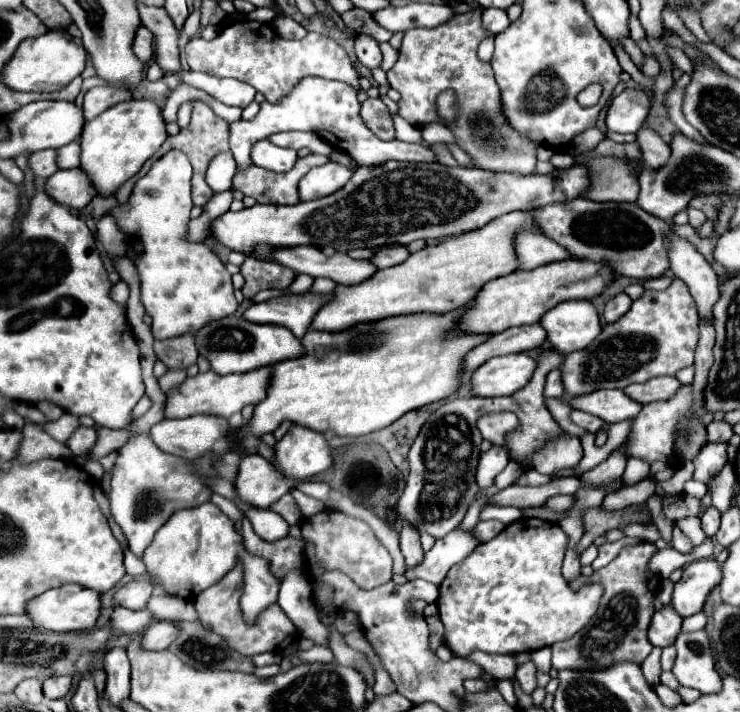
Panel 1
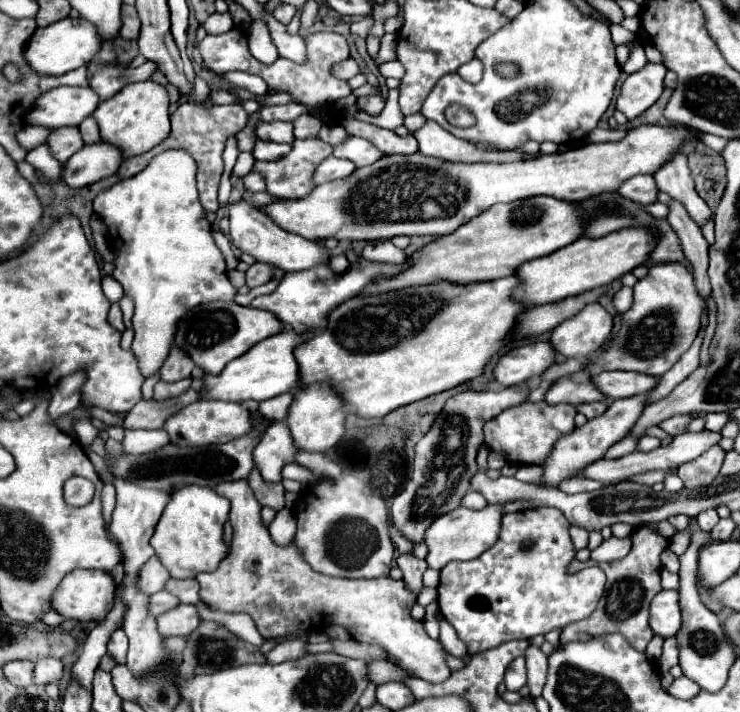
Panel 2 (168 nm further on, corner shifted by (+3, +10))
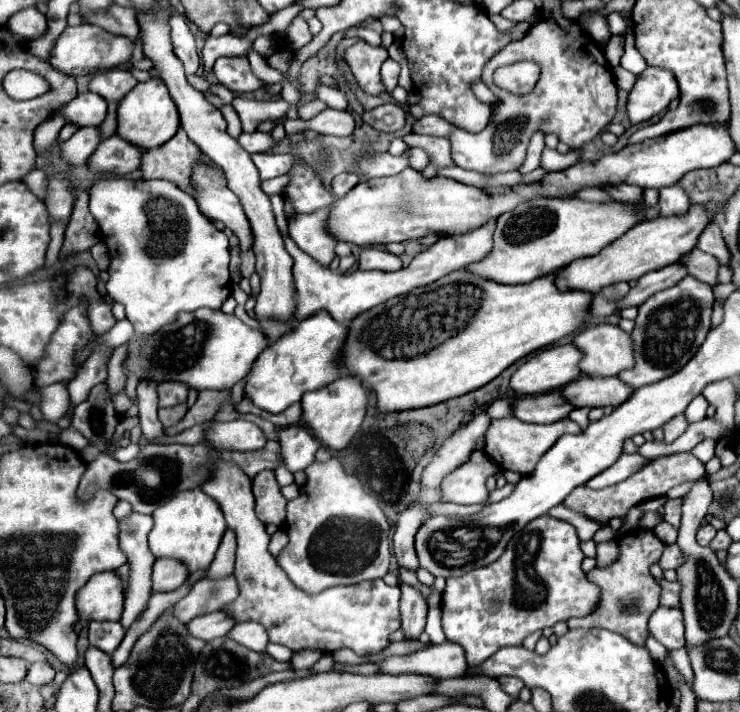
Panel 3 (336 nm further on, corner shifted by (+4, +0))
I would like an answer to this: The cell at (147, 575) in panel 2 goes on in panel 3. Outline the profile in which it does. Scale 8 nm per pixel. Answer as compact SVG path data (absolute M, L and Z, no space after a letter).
M156 558L152 568L152 590L170 592L184 584L188 578L188 568L180 560L174 558Z

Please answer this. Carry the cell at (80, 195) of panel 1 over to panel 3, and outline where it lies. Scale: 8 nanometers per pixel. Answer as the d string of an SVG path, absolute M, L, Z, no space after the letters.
M112 134L90 156L90 168L94 172L112 172L116 176L126 176L140 168L140 156L144 152L144 148L122 140L118 134Z

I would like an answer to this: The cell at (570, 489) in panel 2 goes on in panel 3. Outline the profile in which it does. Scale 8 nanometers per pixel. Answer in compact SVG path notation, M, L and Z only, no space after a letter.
M690 452L660 456L660 458L654 458L652 462L648 462L642 470L638 470L636 474L632 474L630 478L622 480L616 486L602 488L602 490L590 490L586 486L580 486L580 488L576 488L576 492L570 492L570 496L564 500L564 504L570 510L582 512L582 514L586 514L588 518L592 518L592 520L596 520L600 524L608 524L610 518L616 518L616 516L624 518L632 506L642 504L644 500L666 496L666 492L670 488L674 488L674 486L678 486L678 484L682 484L686 480L698 480L704 474L706 474L704 464L698 458L694 458Z

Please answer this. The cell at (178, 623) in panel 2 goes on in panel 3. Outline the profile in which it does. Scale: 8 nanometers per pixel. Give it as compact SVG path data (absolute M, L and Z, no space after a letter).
M220 610L220 612L212 612L212 614L194 618L192 622L188 622L188 630L192 636L208 642L208 640L220 638L220 636L226 636L234 624L236 622L230 620L230 616L224 610Z

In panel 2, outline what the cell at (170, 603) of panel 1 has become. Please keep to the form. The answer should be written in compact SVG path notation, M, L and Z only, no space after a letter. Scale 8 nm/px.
M197 602L195 604L197 610L199 610L199 616L201 620L215 620L215 622L221 622L225 624L233 634L237 634L239 638L245 638L247 642L255 644L255 646L261 646L265 640L261 638L261 634L255 630L255 624L247 618L247 614L225 614L225 612L213 612L209 610L203 602Z

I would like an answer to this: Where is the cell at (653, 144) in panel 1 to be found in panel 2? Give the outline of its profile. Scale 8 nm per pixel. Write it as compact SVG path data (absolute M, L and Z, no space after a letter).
M675 152L673 158L669 162L665 162L665 166L661 166L657 170L657 174L653 174L653 178L655 178L659 190L669 194L673 200L681 202L697 224L703 224L705 220L709 220L713 216L709 206L705 204L705 200L695 192L685 154Z

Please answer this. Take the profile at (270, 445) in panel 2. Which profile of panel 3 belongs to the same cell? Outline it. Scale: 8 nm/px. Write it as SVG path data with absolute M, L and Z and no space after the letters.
M302 424L286 426L280 430L280 446L282 458L290 472L304 470L314 462L314 454L320 448L320 442L312 436L312 432Z

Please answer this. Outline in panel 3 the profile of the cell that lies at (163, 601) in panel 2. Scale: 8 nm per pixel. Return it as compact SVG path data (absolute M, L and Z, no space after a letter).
M234 574L226 578L202 578L190 588L190 592L182 600L174 604L174 614L186 624L196 616L222 610L224 604L236 600L236 594L238 584Z

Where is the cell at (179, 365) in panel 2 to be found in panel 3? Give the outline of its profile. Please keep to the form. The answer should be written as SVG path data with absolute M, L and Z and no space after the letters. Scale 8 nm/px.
M164 382L158 386L158 404L162 408L186 402L186 396L188 396L188 388L182 382Z

